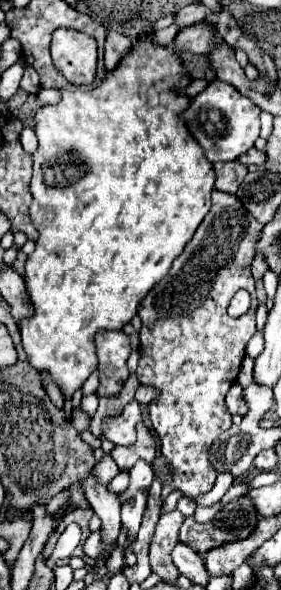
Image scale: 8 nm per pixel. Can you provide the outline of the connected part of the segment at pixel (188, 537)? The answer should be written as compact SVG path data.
M244 495L238 501L230 501L210 523L200 525L194 517L186 517L180 527L180 541L198 553L206 553L212 547L248 537L256 527L256 519L256 509Z

